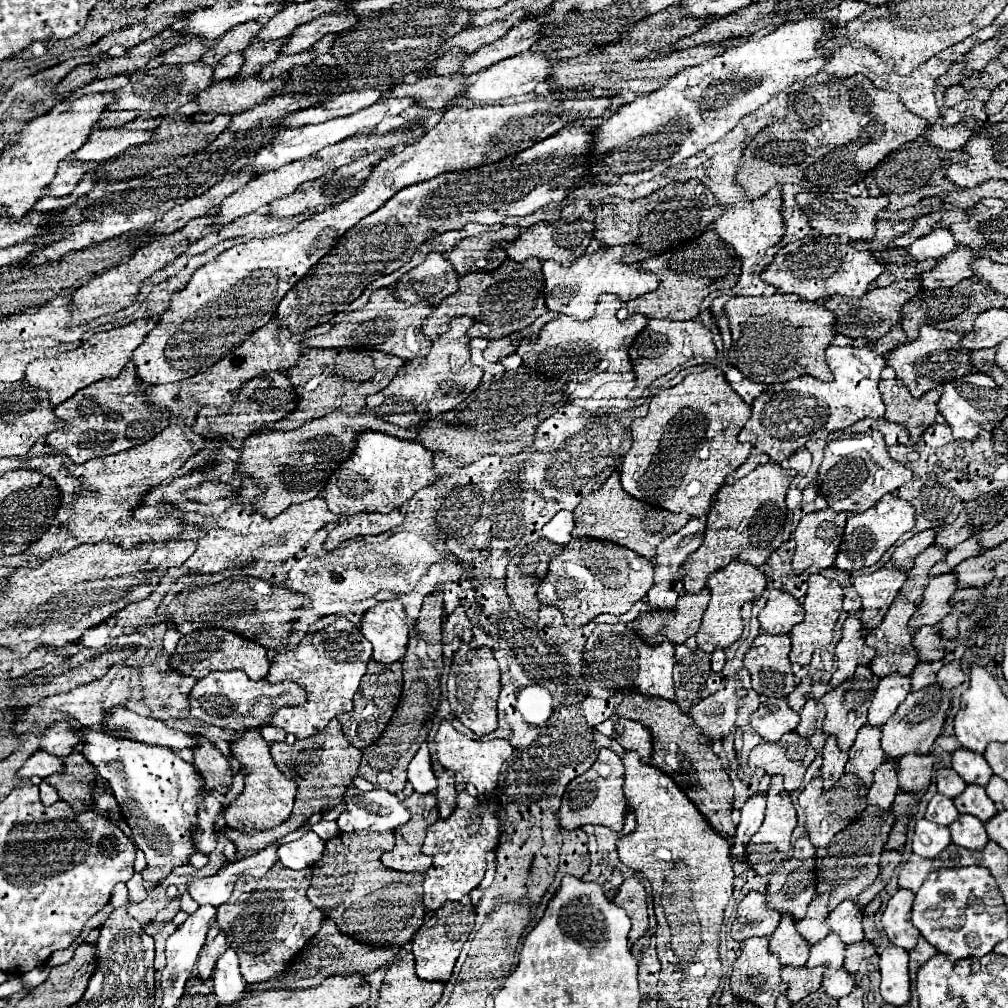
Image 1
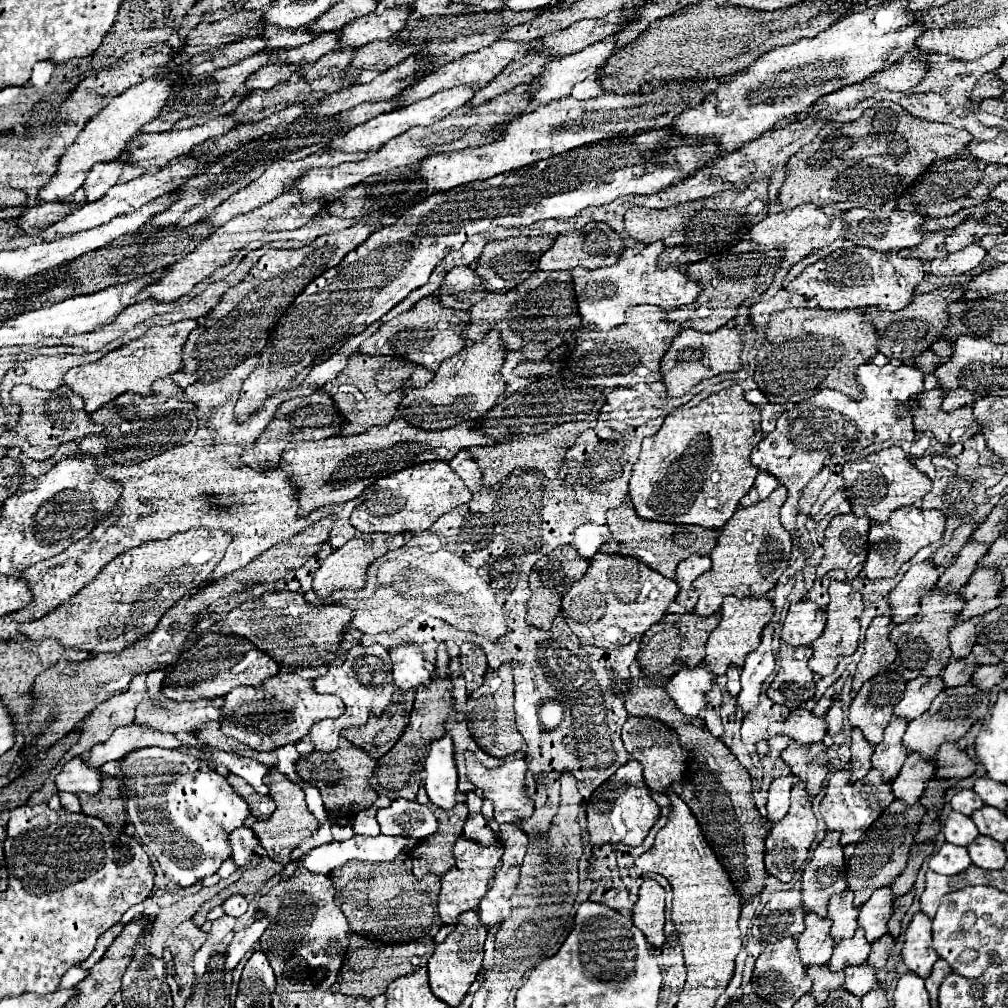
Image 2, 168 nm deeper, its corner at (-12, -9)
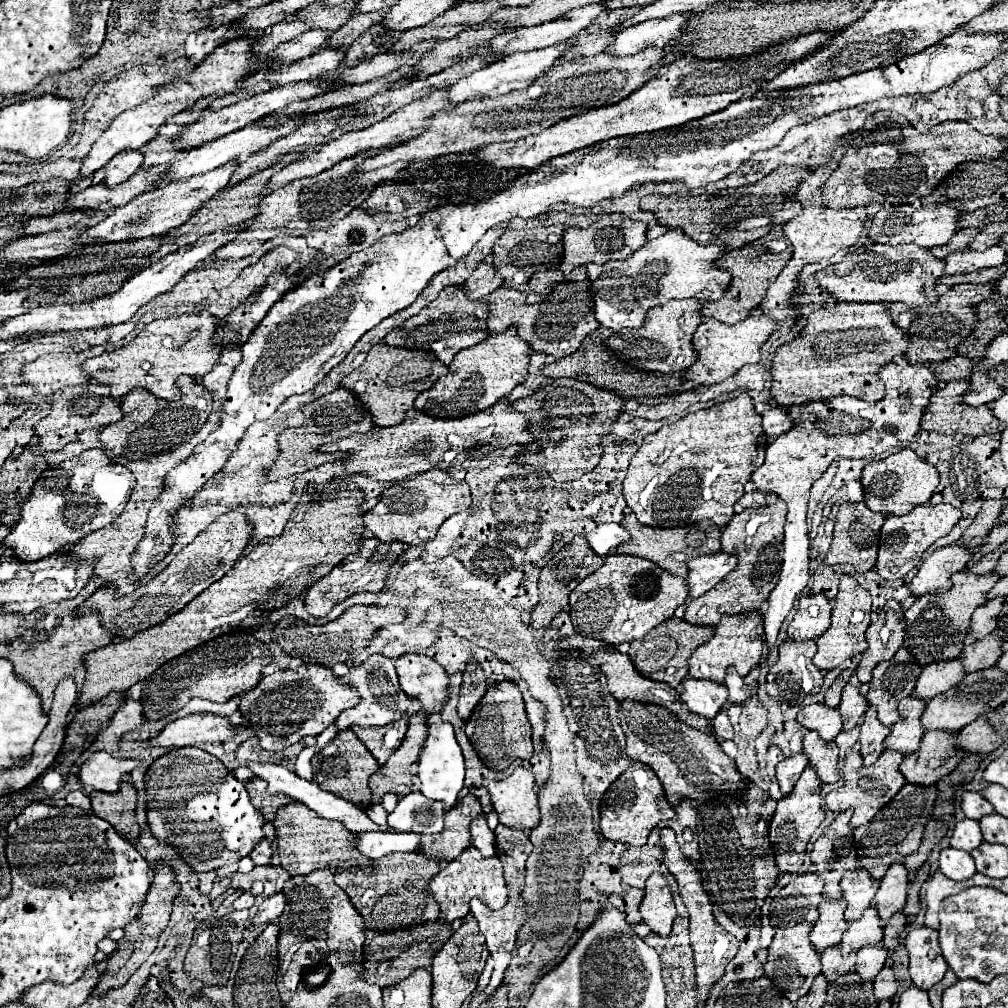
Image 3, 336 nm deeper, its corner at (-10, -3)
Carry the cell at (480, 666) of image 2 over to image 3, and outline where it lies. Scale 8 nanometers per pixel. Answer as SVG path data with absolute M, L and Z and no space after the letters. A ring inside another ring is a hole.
M468 661L466 671L464 671L464 683L460 689L460 705L458 705L458 715L462 721L470 719L474 707L480 703L486 689L488 685L486 685L484 671L480 669L476 661Z

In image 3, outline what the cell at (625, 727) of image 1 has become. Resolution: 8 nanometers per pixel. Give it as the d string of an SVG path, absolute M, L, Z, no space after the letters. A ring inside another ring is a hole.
M622 701L618 717L620 727L638 727L636 731L624 731L626 753L630 759L648 765L658 775L670 805L676 807L682 799L696 799L704 803L714 795L744 797L746 781L738 773L736 763L722 751L714 735L688 727L672 711L660 705L640 701Z

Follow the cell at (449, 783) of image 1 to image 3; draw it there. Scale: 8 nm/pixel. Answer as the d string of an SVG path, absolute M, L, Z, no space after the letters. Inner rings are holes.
M486 815L474 819L470 825L470 831L472 831L472 845L478 847L484 857L494 857L496 855L496 839L494 839L494 833L490 831L490 827L486 825Z

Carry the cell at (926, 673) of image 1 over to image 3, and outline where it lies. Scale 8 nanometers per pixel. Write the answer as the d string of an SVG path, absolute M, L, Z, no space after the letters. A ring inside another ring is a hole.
M986 635L984 639L976 639L974 643L966 645L960 655L966 671L972 673L972 671L994 667L1000 655L1004 653L1002 645L1004 645L1004 639L996 635Z

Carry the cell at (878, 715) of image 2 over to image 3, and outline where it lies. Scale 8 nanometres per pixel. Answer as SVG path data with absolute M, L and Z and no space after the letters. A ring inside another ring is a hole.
M904 647L896 653L896 657L882 661L874 669L866 699L878 709L878 719L884 725L894 725L898 721L898 703L914 693L920 673L922 665L918 665Z

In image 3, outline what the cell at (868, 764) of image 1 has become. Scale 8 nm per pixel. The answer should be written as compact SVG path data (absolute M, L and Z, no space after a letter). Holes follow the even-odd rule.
M910 695L910 697L902 699L902 703L898 705L900 719L892 725L892 733L884 741L884 745L892 747L904 755L918 751L922 735L926 733L926 729L922 729L922 723L920 723L924 709L926 709L926 701L922 701L918 697Z

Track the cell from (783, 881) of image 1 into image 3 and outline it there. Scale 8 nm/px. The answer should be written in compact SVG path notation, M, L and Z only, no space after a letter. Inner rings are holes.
M852 809L838 813L832 825L828 825L826 831L816 839L812 849L812 861L816 867L820 867L818 875L826 881L824 897L840 897L840 881L844 873L858 867L854 831L848 825L850 817Z

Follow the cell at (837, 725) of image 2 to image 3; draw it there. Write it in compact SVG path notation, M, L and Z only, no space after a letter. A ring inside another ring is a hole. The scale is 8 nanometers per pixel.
M848 683L844 687L842 703L838 707L838 711L842 713L842 719L844 719L844 731L850 731L852 727L856 727L862 721L862 715L866 713L866 709L868 709L868 701L862 695L860 687L858 685L854 687Z

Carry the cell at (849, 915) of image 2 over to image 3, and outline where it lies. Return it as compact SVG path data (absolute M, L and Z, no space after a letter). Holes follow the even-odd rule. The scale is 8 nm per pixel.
M856 869L844 875L842 879L842 891L844 899L848 901L848 907L844 911L846 921L854 921L862 917L862 913L870 907L876 891L878 891L878 881L872 879L872 875L866 869Z

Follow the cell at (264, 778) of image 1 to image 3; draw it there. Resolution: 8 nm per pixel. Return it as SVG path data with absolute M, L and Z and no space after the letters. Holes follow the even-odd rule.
M294 801L282 809L278 809L276 819L272 821L278 833L278 853L280 853L280 863L290 875L308 875L314 869L326 869L326 867L360 867L364 873L372 873L372 861L358 853L354 849L354 835L342 827L338 821L326 821L318 817L312 809L306 805ZM342 863L342 865L336 865Z

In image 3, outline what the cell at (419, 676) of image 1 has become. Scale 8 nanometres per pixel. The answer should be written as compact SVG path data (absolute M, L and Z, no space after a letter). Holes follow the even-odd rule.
M416 713L410 717L408 733L400 745L392 753L386 765L380 767L378 773L370 777L370 791L372 791L372 803L382 803L382 797L386 793L396 795L408 795L412 787L412 765L418 761L418 753L422 749L424 737L426 737L426 721L424 713Z

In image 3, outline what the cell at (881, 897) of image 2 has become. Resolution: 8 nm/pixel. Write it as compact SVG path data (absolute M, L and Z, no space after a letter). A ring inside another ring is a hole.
M894 863L886 871L880 889L876 893L876 907L880 913L880 919L888 921L896 911L904 909L906 897L908 897L908 869L904 863Z

